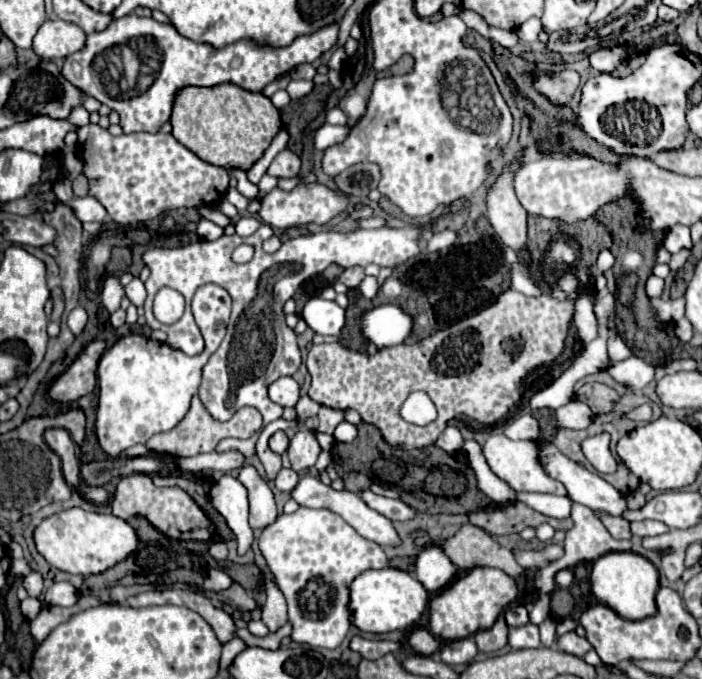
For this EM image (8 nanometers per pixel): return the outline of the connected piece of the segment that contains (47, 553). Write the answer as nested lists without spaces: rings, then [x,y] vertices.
[[[68,508],[44,518],[34,532],[34,540],[38,552],[54,568],[82,576],[106,572],[138,550],[138,534],[126,520],[112,514],[86,512],[82,508]]]

